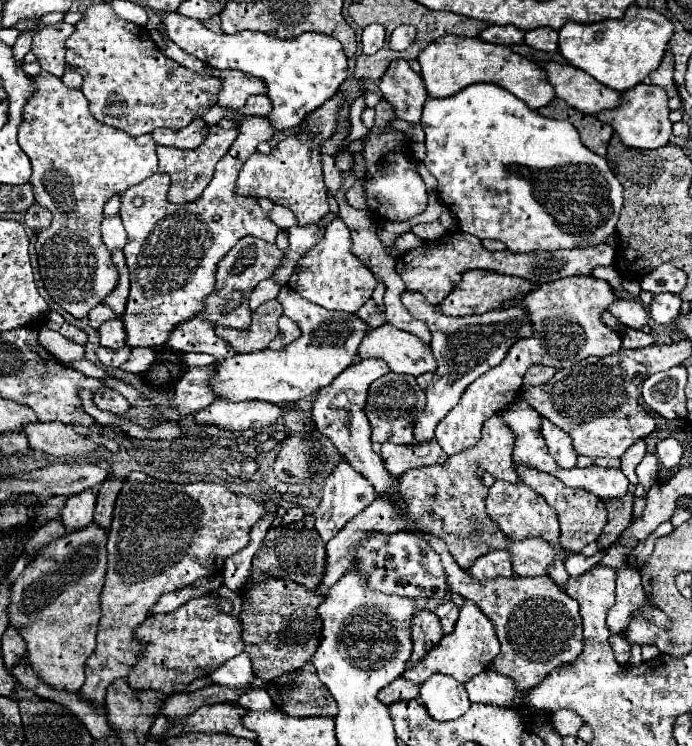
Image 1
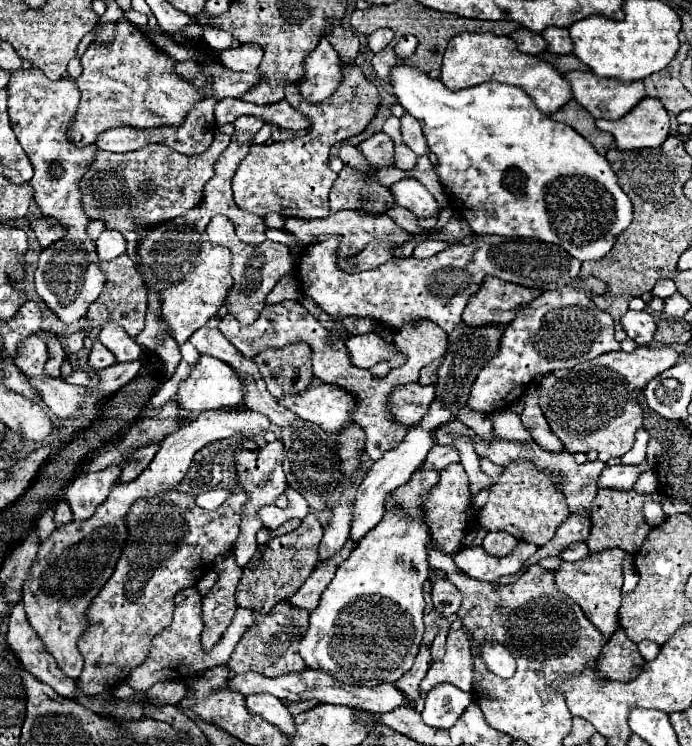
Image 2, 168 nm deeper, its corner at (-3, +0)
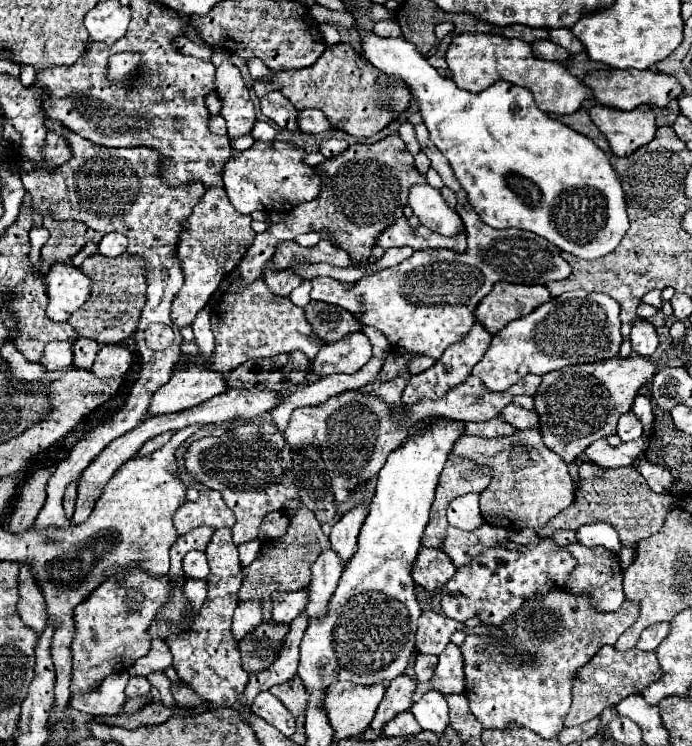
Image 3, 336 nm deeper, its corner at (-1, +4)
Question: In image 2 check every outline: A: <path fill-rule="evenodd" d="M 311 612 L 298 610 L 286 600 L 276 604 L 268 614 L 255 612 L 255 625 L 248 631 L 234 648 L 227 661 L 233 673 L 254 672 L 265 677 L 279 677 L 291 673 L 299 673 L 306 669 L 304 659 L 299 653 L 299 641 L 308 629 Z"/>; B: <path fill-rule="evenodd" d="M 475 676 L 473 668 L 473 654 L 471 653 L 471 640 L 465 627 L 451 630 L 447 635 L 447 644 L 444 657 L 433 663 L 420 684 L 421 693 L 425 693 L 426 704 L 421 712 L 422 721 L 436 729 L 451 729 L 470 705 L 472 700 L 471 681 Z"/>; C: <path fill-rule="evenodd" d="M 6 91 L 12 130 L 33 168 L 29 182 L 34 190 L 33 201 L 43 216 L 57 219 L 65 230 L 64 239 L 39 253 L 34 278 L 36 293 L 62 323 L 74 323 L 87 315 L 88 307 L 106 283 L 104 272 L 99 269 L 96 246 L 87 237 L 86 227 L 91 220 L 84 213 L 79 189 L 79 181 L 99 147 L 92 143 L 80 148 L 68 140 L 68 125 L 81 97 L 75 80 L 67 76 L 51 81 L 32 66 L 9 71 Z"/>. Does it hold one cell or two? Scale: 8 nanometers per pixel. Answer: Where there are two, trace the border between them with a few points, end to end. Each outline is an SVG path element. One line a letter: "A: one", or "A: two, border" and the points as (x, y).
A: one
B: two, border (470, 692), (462, 690), (449, 682), (444, 682), (434, 686), (426, 694)
C: one

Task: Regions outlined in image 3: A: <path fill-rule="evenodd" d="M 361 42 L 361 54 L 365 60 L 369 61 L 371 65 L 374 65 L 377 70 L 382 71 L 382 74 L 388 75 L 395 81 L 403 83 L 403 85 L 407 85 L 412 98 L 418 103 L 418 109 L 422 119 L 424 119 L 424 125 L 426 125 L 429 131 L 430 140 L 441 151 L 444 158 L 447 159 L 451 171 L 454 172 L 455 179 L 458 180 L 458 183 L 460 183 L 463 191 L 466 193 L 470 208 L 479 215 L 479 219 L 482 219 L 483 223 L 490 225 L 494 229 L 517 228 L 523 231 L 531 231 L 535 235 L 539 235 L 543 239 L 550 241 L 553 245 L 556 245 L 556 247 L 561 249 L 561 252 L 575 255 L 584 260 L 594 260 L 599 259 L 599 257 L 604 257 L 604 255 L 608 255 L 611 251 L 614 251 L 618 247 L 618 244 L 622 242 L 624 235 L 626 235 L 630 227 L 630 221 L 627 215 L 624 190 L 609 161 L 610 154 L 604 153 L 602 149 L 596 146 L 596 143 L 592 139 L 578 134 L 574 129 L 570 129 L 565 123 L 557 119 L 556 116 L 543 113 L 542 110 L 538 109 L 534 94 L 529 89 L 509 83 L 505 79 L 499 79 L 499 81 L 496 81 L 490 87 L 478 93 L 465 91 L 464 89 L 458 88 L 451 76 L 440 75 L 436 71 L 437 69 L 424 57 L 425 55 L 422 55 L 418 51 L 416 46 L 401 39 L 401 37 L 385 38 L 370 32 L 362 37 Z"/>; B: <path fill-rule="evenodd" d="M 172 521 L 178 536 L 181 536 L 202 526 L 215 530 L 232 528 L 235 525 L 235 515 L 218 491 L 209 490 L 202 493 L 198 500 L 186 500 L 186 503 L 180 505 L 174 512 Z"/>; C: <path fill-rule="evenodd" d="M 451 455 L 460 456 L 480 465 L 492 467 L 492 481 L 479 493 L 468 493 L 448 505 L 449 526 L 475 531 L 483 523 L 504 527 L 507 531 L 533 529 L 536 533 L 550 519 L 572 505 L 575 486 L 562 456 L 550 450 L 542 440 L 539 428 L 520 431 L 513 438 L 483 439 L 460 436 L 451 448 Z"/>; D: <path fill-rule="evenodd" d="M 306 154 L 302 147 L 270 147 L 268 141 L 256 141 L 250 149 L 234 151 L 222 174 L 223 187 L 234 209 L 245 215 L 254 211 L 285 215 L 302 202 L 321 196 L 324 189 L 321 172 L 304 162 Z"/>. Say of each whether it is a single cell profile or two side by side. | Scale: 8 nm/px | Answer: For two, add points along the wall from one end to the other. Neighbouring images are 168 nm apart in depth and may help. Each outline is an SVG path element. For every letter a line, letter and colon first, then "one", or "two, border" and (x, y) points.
A: one
B: one
C: two, border (479, 494), (479, 511), (485, 521)
D: one

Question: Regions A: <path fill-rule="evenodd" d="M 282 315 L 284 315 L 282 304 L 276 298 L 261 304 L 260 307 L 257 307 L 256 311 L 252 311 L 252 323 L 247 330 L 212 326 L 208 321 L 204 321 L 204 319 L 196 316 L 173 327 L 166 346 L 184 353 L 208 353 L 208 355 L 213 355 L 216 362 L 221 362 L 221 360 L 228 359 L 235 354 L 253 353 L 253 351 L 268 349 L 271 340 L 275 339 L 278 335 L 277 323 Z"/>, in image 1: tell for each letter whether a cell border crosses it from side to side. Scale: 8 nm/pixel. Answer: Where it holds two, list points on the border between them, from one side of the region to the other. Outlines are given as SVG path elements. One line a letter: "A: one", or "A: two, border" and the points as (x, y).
A: two, border (214, 326), (213, 329), (235, 353)

